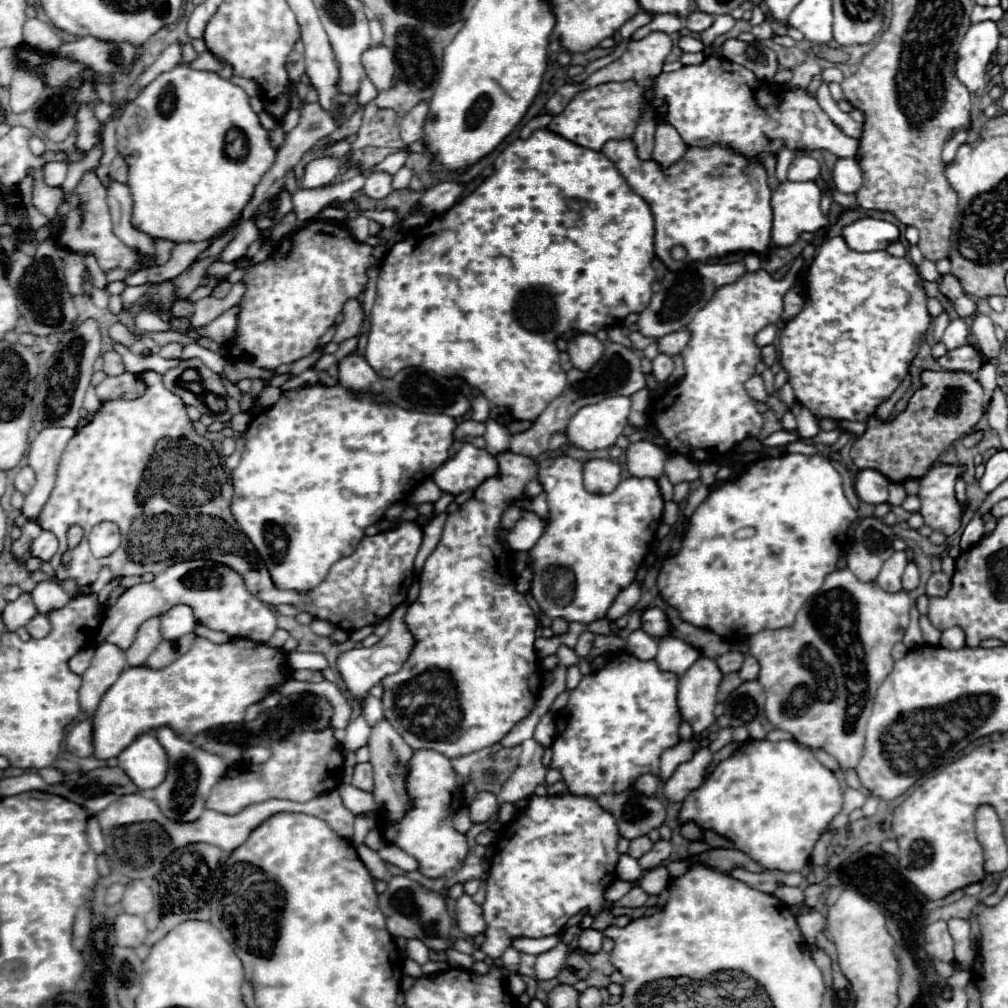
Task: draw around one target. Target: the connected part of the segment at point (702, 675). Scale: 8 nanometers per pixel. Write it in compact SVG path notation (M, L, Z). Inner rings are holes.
M702 655L688 669L688 673L684 673L684 677L680 677L678 707L682 719L692 725L696 735L700 735L716 721L714 705L716 705L716 693L722 677L724 675L720 673L716 659L706 655Z

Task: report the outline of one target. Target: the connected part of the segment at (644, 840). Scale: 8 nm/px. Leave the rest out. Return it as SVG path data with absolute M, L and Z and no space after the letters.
M644 835L644 837L636 837L636 839L632 839L630 841L630 849L628 849L628 855L630 857L634 857L634 859L640 859L644 853L648 853L650 849L652 849L652 841L650 841L650 837L648 835Z

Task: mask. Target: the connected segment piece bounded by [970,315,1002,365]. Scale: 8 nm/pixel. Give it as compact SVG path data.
M976 315L970 331L972 331L974 343L978 343L980 349L988 357L992 357L992 363L996 365L998 363L998 355L1000 355L1000 349L1002 349L1002 343L994 335L994 323L992 323L992 319L986 317L986 315Z

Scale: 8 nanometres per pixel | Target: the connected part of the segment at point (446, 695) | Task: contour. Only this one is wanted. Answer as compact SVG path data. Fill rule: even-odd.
M502 453L498 455L498 463L500 463L500 477L490 477L486 479L482 485L476 487L474 497L470 501L466 501L458 511L448 515L448 521L444 525L442 531L442 539L438 543L438 547L434 549L434 553L426 559L422 575L420 575L420 595L418 599L408 607L406 613L406 623L410 627L410 631L416 635L416 647L412 651L412 655L408 657L406 665L402 667L402 671L388 675L382 679L382 687L384 687L384 695L382 695L382 705L384 705L384 717L392 723L392 727L404 737L404 741L412 747L412 749L434 749L446 757L460 757L460 755L468 755L474 751L480 751L484 747L490 747L494 743L500 743L502 737L514 727L518 725L524 717L530 715L530 711L536 705L536 695L540 691L540 683L542 683L542 675L540 675L540 665L538 665L538 657L534 651L534 639L536 639L536 615L532 611L532 607L528 605L526 597L520 595L514 589L514 575L512 575L512 567L510 567L510 549L504 543L506 531L500 531L500 517L502 513L508 509L510 501L514 499L522 499L524 497L524 487L528 481L532 481L536 477L536 461L524 455L516 455L516 453Z

